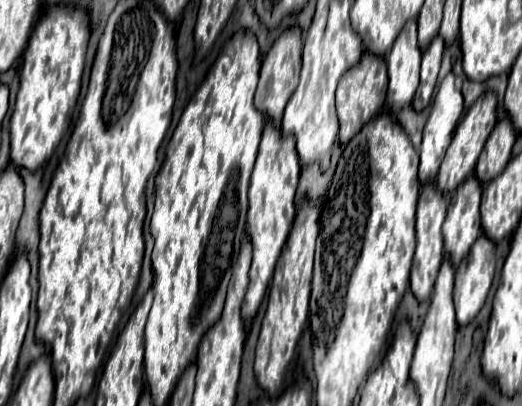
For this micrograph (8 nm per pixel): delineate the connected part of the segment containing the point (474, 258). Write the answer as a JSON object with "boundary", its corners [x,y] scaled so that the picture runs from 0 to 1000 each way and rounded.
{"boundary":[[[921,579],[872,677],[872,761],[879,805],[898,800],[921,766],[948,677],[948,599]]]}

